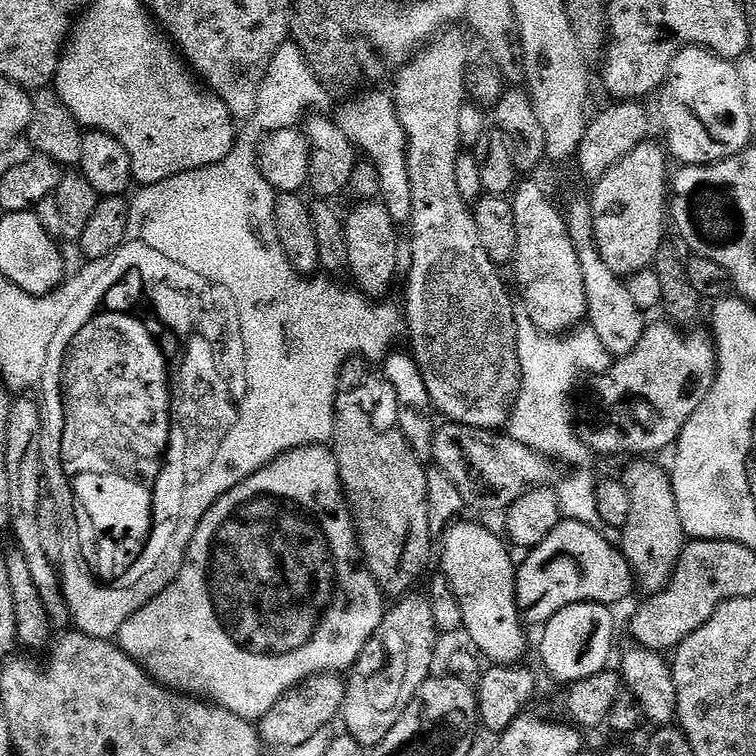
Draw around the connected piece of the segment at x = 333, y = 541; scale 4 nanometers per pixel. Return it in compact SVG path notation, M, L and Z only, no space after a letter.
M307 444L306 446L295 448L289 452L283 452L281 456L270 461L266 467L259 468L250 478L246 478L241 484L234 486L229 492L217 498L214 502L214 506L210 506L210 510L202 518L202 522L197 524L196 533L188 547L188 553L184 555L184 565L181 566L180 572L176 575L176 579L173 580L171 586L168 587L165 592L159 592L151 602L138 609L138 611L120 627L118 643L120 649L123 650L135 664L140 665L157 684L163 684L164 687L170 688L174 692L191 694L193 697L203 698L205 701L218 705L219 708L225 708L228 712L238 714L244 720L256 722L259 721L260 717L265 716L269 710L280 701L281 696L283 696L285 692L289 692L294 685L301 684L301 682L307 680L308 677L317 676L320 672L335 672L340 674L345 670L351 669L352 665L356 663L356 659L360 657L360 651L366 646L366 642L378 630L385 611L385 597L382 595L378 585L376 585L374 577L368 572L368 565L364 562L364 554L360 550L360 542L356 538L356 529L352 523L352 513L348 510L348 501L344 499L344 487L340 485L340 475L338 474L335 455L331 447L322 444Z

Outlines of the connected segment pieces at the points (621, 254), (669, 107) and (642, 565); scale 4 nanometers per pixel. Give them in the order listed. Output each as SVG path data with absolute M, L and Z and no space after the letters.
M652 143L634 146L626 158L595 181L593 188L596 189L590 195L596 249L602 262L621 278L641 272L643 268L652 268L658 250L666 242L664 220L666 224L666 209L670 204L670 160L661 145L660 149Z
M689 46L680 51L670 66L668 77L664 79L664 87L658 99L660 116L664 119L665 130L668 131L667 151L673 161L681 160L681 165L717 164L720 160L737 156L753 143L754 121L750 118L750 110L746 106L746 94L736 64L731 60L724 60L721 56L715 56L707 48Z
M636 458L632 465L622 473L622 479L626 490L630 490L630 518L626 521L626 526L620 533L620 543L618 545L628 565L632 567L632 575L635 583L645 588L645 593L655 594L661 592L672 579L672 571L676 569L676 563L680 561L680 556L686 547L686 537L682 518L678 514L678 502L674 498L672 489L672 478L667 471L664 472L656 464L651 464L651 459Z

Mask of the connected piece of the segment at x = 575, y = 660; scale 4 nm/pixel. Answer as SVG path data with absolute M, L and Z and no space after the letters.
M568 604L554 618L543 625L544 637L540 640L540 656L544 659L544 668L556 680L571 682L590 678L594 674L605 671L609 667L608 659L612 656L612 631L616 624L612 621L613 609L606 604Z

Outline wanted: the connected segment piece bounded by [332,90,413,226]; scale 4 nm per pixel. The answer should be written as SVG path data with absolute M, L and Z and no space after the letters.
M364 90L339 103L335 108L337 110L332 117L342 134L378 168L380 202L386 206L396 225L407 225L413 212L413 191L410 190L408 168L408 136L398 118L395 99L380 90Z

